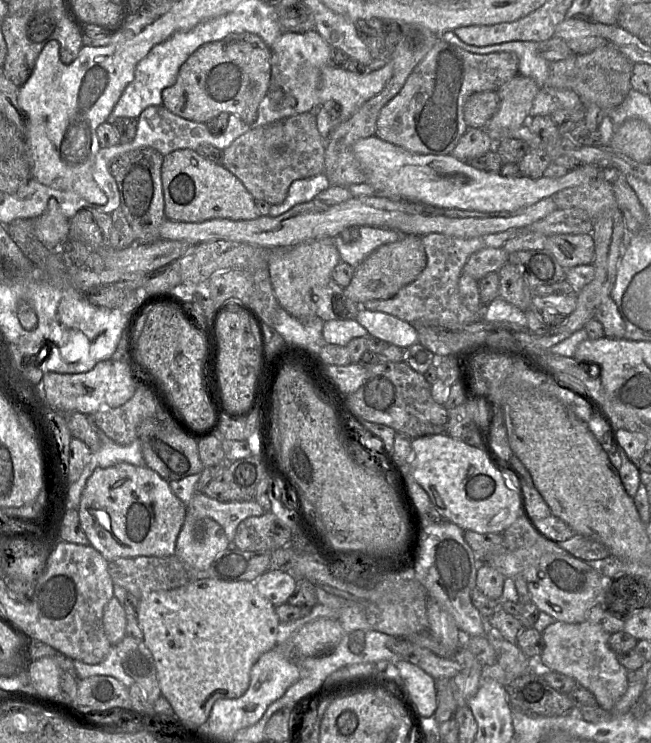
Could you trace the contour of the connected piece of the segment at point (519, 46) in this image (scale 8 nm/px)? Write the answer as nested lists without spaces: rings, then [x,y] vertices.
[[[447,31],[440,37],[443,41],[459,46],[474,54],[514,52],[519,59],[519,74],[532,78],[540,87],[544,86],[549,77],[551,62],[539,54],[537,42],[510,41],[479,47],[463,42],[454,31]]]

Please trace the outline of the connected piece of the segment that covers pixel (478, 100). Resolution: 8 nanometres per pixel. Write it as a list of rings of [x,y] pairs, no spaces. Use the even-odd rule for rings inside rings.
[[[496,91],[476,92],[464,106],[464,119],[469,128],[484,128],[498,109],[499,96]]]

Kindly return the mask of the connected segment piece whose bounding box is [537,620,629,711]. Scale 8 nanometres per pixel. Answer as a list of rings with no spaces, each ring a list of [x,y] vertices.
[[[556,620],[541,634],[544,648],[537,659],[540,670],[554,671],[572,677],[578,685],[595,696],[600,707],[612,711],[626,692],[629,682],[627,670],[618,662],[617,654],[608,645],[611,634],[587,620],[574,624]]]

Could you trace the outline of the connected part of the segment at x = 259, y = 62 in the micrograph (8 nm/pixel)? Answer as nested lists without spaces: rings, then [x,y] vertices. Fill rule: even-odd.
[[[250,32],[231,33],[220,40],[205,43],[181,65],[175,83],[162,91],[162,105],[191,121],[207,123],[226,112],[252,124],[270,86],[271,56],[265,42]]]

